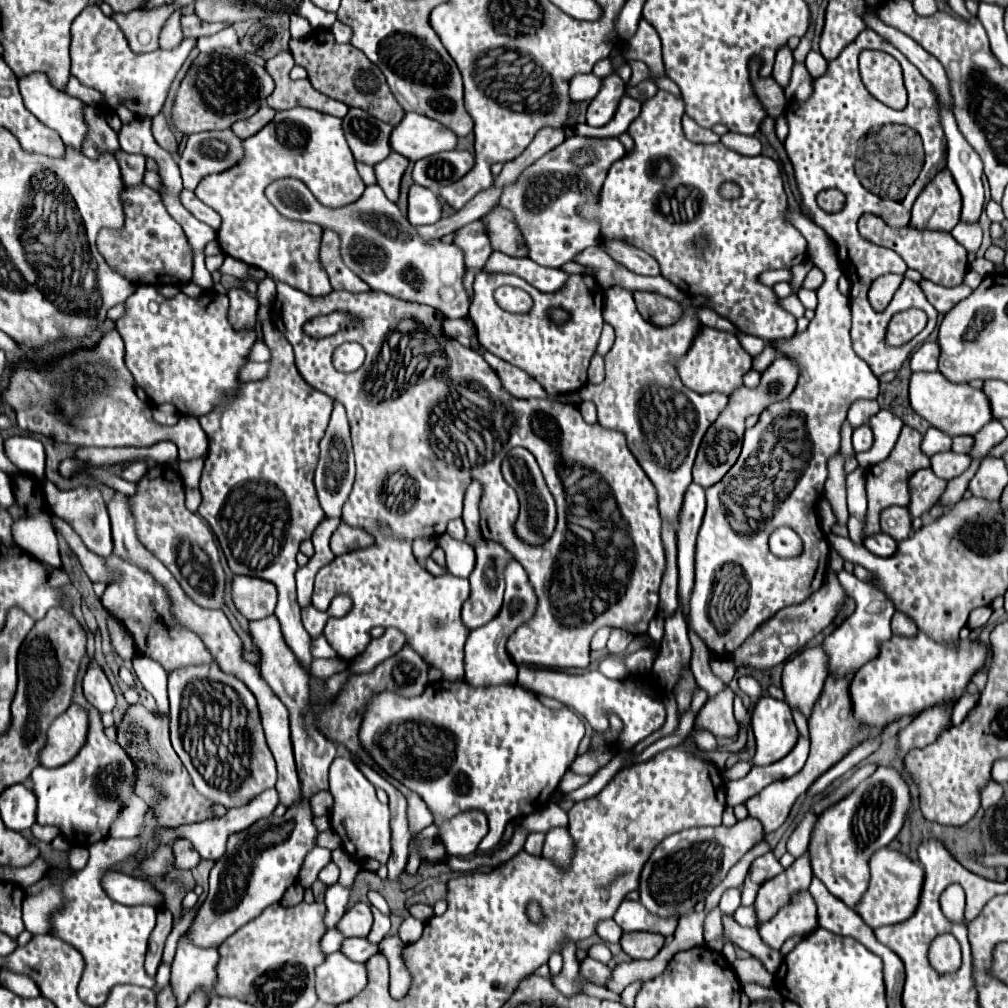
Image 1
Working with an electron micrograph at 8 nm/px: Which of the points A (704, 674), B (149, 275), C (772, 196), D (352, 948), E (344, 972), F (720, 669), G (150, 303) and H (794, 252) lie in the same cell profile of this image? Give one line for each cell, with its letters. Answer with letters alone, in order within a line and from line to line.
A
B
C H
D
E
F
G

